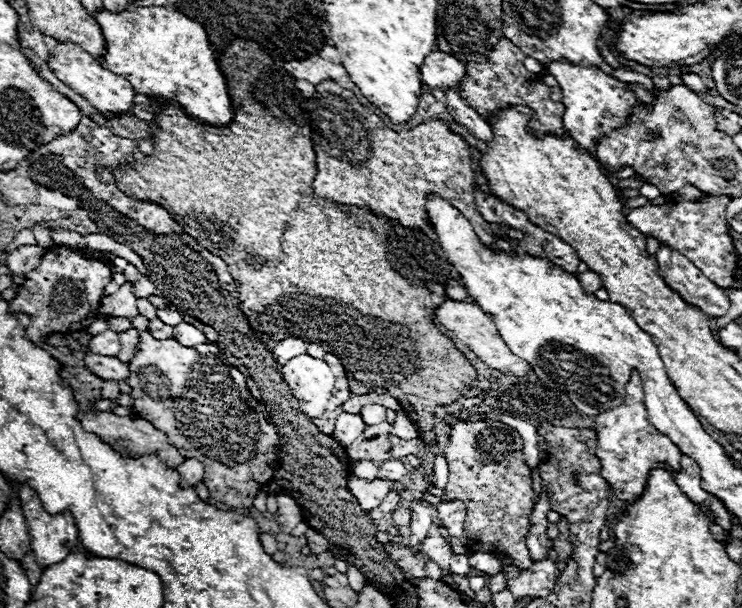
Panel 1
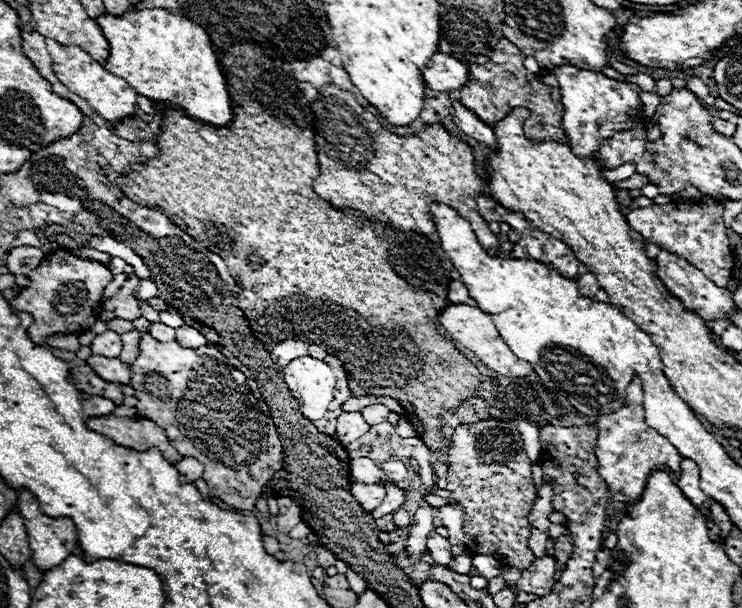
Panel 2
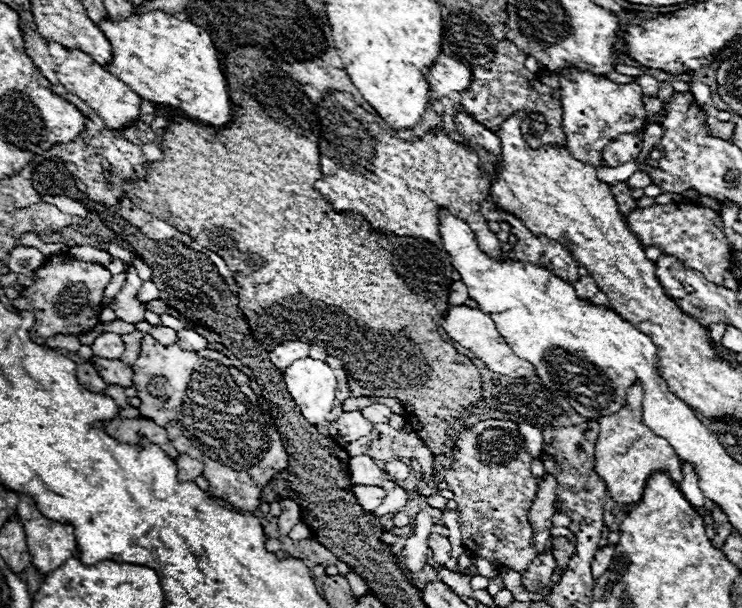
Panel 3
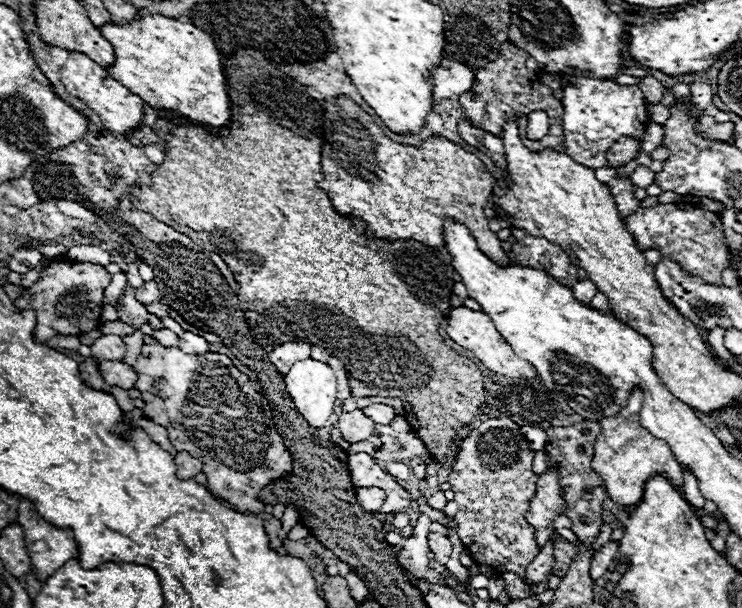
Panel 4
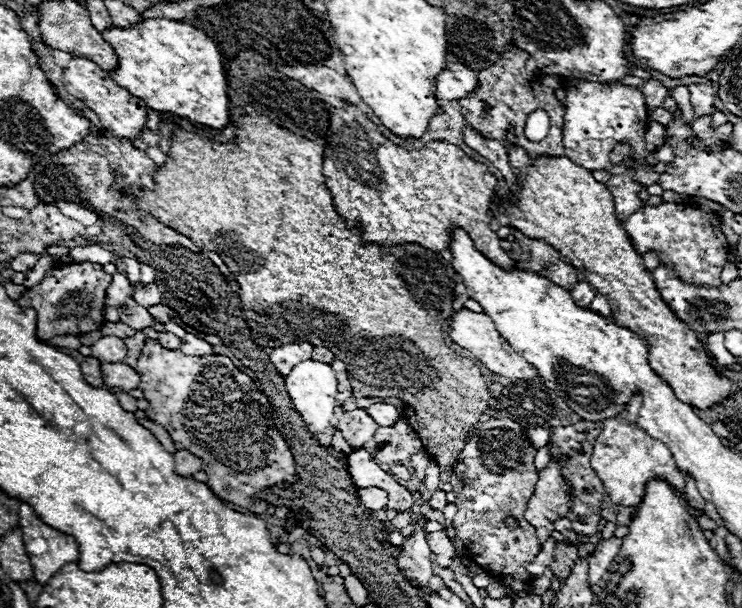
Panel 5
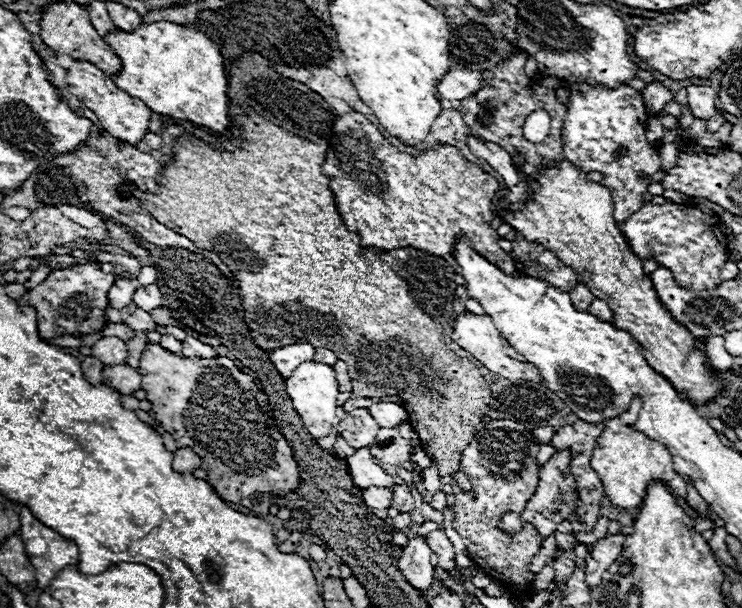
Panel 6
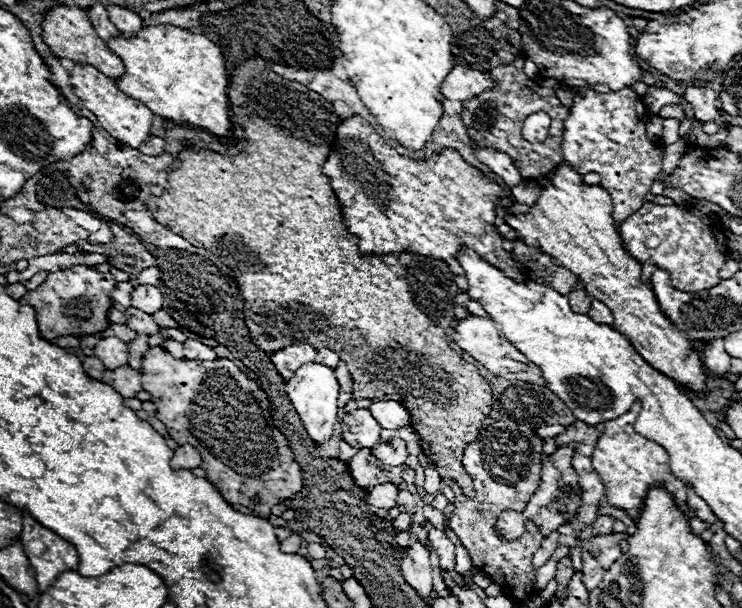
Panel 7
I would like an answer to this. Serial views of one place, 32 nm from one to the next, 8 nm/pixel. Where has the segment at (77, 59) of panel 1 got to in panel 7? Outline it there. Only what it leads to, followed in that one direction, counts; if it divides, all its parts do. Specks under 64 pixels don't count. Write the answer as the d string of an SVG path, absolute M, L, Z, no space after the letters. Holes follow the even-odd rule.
M74 64L72 72L70 72L70 88L84 102L84 106L90 112L96 114L96 118L102 124L102 128L106 132L110 132L110 136L114 136L120 142L124 142L126 146L138 148L150 136L150 124L152 124L152 118L154 118L150 108L146 108L140 100L134 100L134 98L126 96L122 90L116 88L114 80L104 76L94 66Z

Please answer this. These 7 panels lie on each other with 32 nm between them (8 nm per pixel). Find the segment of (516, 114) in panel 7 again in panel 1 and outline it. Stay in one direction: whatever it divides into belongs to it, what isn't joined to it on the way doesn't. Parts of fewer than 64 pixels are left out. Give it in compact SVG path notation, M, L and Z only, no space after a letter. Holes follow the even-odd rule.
M500 38L494 48L486 54L486 60L482 62L466 62L466 76L460 82L462 96L474 106L486 120L490 112L514 104L524 104L534 110L534 122L530 122L532 130L538 130L538 134L564 134L562 126L562 114L564 104L550 100L550 86L544 86L538 76L530 74L524 68L526 54L514 46L508 38Z

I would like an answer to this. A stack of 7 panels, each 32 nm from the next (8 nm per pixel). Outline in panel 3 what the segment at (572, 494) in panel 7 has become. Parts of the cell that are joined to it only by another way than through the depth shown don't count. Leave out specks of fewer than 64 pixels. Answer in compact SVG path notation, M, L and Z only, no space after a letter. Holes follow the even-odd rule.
M544 476L542 482L538 484L538 492L536 492L536 498L532 502L532 508L528 512L528 522L534 530L534 536L532 536L532 544L536 548L538 554L542 554L546 550L546 544L550 540L550 518L554 512L558 512L554 508L554 502L556 502L556 482L554 482L554 476Z

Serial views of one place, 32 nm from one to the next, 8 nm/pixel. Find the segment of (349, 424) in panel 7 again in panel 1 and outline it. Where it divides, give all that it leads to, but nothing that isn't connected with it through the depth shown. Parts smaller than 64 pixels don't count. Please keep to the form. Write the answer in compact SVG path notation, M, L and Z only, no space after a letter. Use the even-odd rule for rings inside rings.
M342 412L336 418L336 426L332 432L332 438L340 444L340 446L350 446L350 442L354 442L354 438L358 438L358 434L362 434L362 430L366 428L364 420L360 414L348 414Z

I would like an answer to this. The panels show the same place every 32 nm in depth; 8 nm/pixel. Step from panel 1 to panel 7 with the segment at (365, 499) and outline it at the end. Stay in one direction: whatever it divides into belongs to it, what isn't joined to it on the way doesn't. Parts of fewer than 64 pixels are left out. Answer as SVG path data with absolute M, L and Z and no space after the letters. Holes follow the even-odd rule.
M384 484L384 486L374 486L370 490L366 490L368 494L368 504L376 506L376 508L394 508L396 506L396 486L394 484Z

